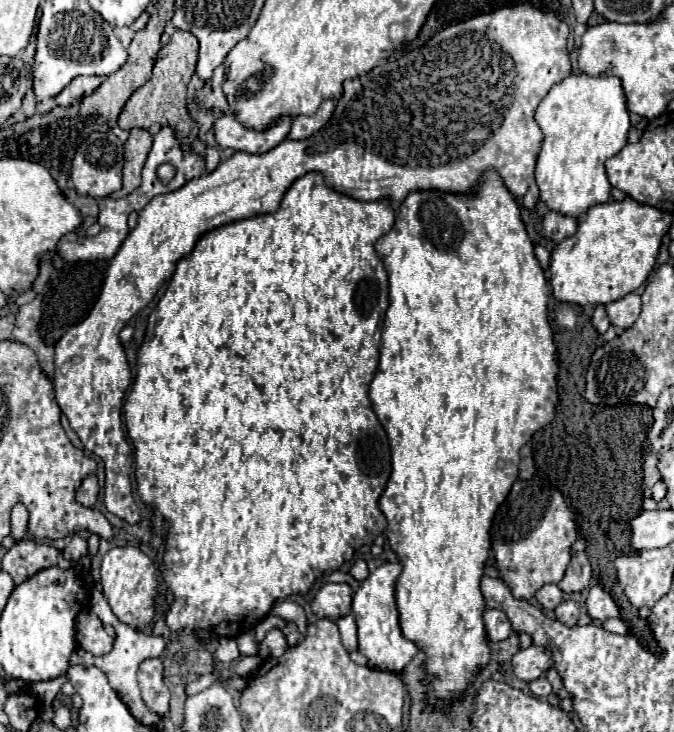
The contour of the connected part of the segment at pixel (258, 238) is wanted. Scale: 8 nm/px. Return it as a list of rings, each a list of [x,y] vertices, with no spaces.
[[[308,172],[292,182],[276,212],[222,224],[206,232],[190,256],[178,260],[166,294],[148,316],[146,338],[138,350],[136,380],[124,404],[124,424],[136,460],[138,494],[144,504],[154,508],[152,528],[160,532],[161,526],[162,534],[166,533],[164,580],[174,594],[174,604],[166,614],[170,630],[194,630],[200,626],[220,636],[238,636],[264,620],[276,600],[308,592],[316,578],[340,568],[342,562],[350,562],[360,546],[372,544],[386,528],[378,498],[392,470],[390,446],[370,408],[368,386],[378,370],[382,322],[390,304],[388,274],[382,258],[374,254],[374,244],[392,230],[392,224],[394,210],[390,198],[360,202],[328,188],[320,172]]]

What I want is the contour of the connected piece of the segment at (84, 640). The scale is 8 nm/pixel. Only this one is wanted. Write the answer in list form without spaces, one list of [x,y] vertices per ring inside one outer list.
[[[90,610],[80,612],[76,618],[76,640],[82,650],[94,656],[106,656],[114,646],[114,638],[106,634],[100,618]]]

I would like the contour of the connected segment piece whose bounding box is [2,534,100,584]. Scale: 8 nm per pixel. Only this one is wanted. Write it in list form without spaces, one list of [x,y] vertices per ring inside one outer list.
[[[92,534],[88,540],[90,556],[80,558],[78,562],[66,560],[54,546],[40,540],[20,540],[16,542],[2,560],[2,570],[12,576],[16,584],[22,584],[26,578],[34,576],[38,570],[48,566],[62,566],[62,568],[76,568],[78,574],[86,574],[90,568],[90,558],[98,550],[98,536]]]

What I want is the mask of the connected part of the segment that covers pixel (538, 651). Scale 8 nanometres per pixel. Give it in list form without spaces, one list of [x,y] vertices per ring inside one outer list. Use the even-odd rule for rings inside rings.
[[[532,644],[526,650],[520,650],[514,658],[512,658],[512,666],[514,666],[514,674],[524,680],[524,682],[532,682],[540,676],[544,676],[552,666],[552,652],[548,648],[540,648],[536,644]]]

